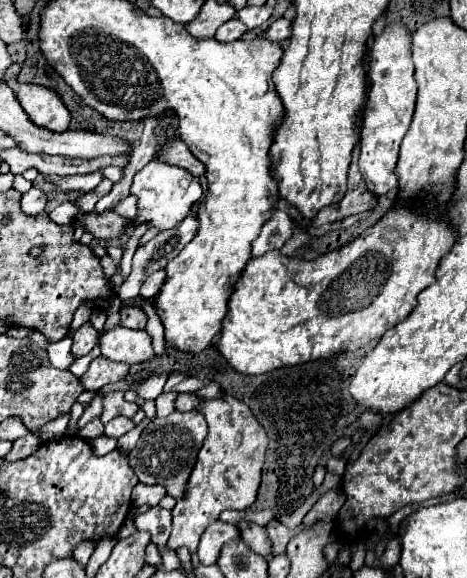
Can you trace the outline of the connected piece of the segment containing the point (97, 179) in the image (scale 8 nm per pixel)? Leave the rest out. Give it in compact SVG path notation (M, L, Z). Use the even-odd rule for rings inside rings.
M94 172L88 176L68 176L68 178L58 178L58 176L50 176L52 182L58 182L58 186L62 190L82 190L82 192L90 192L94 190L102 180L102 172Z

